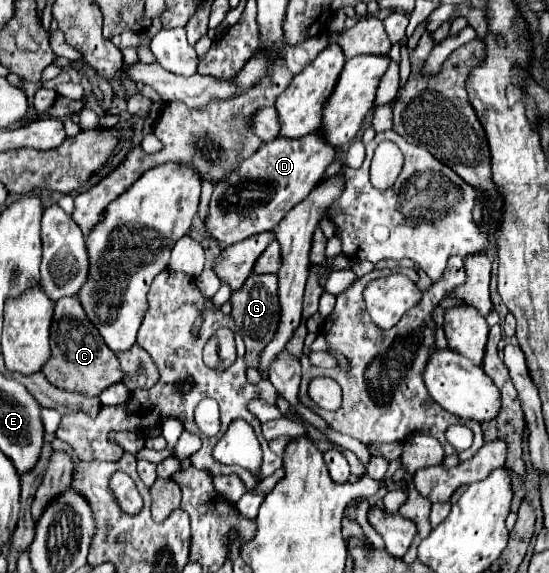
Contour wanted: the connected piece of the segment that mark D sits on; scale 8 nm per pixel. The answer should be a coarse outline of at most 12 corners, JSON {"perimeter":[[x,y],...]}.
{"perimeter":[[318,132],[264,142],[214,186],[204,236],[274,232],[320,182]]}

